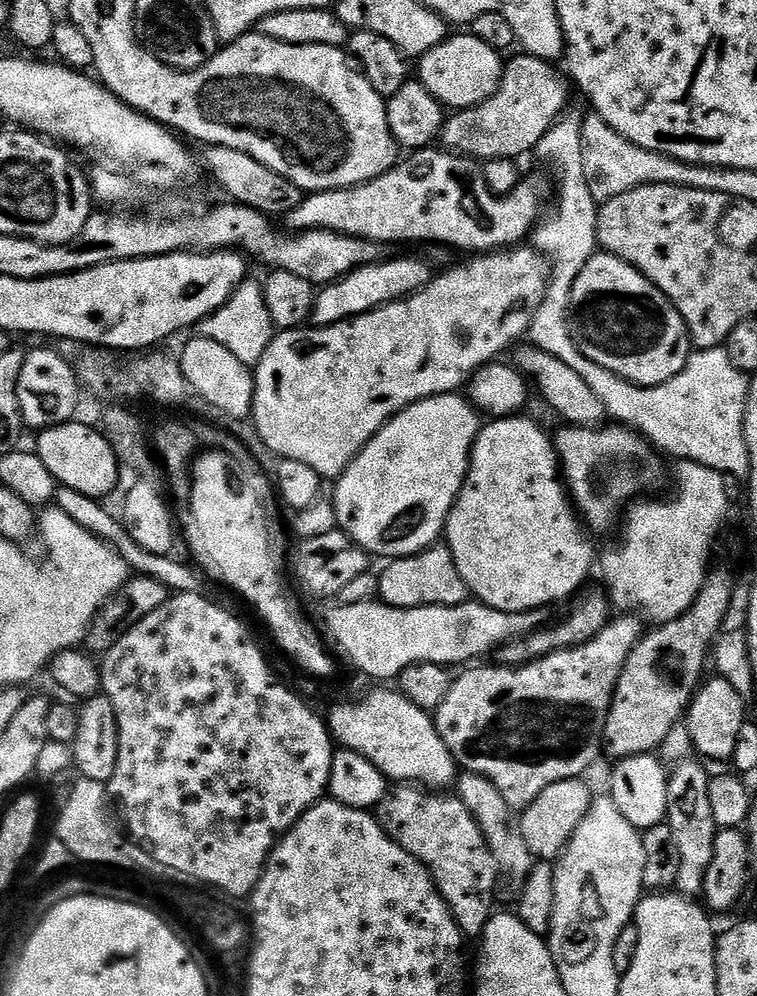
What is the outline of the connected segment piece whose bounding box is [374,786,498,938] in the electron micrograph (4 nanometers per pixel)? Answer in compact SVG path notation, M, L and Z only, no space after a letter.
M396 786L381 798L374 809L374 815L390 839L398 842L402 850L406 850L418 863L427 868L440 891L441 898L448 903L448 909L451 910L452 917L456 919L460 929L464 931L465 937L483 937L484 928L488 925L489 918L494 915L492 899L495 901L498 896L496 863L494 854L490 854L486 846L486 838L482 838L482 830L478 830L470 810L466 810L459 795L437 794L420 786Z

